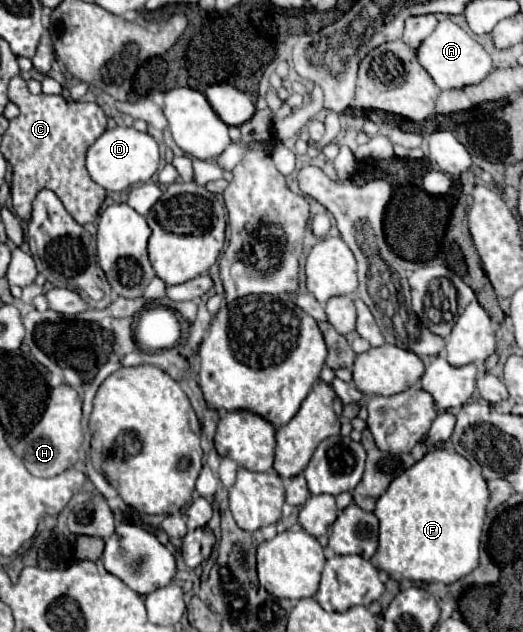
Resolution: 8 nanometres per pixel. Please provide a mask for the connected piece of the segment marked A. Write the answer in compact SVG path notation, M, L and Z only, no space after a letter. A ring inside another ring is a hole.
M442 19L438 23L436 31L420 45L416 57L442 91L454 89L454 87L476 85L484 81L486 75L492 71L492 57L484 51L484 47L450 19Z

